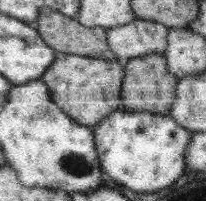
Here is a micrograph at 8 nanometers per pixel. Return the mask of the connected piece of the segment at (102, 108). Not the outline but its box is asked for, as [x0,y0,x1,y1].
[40,54,124,128]

